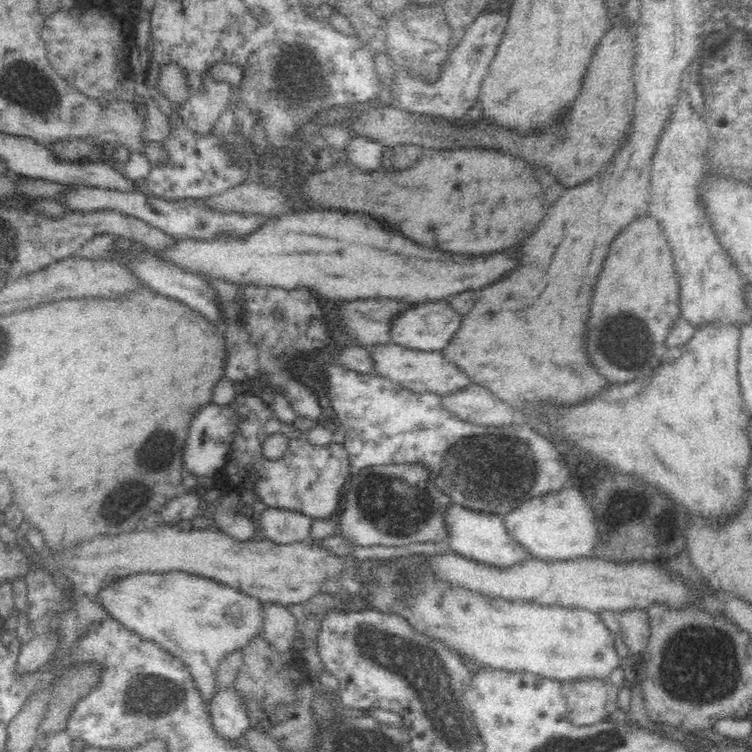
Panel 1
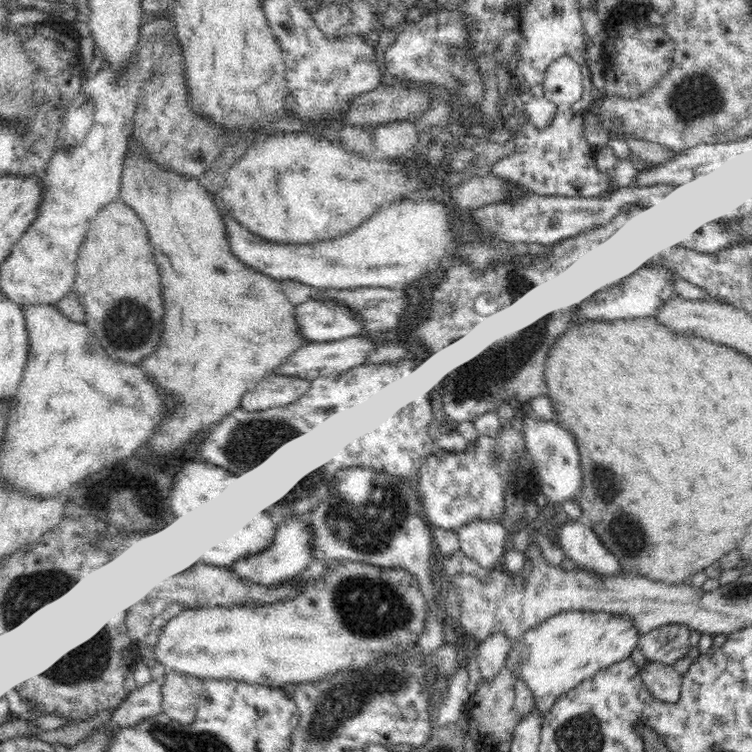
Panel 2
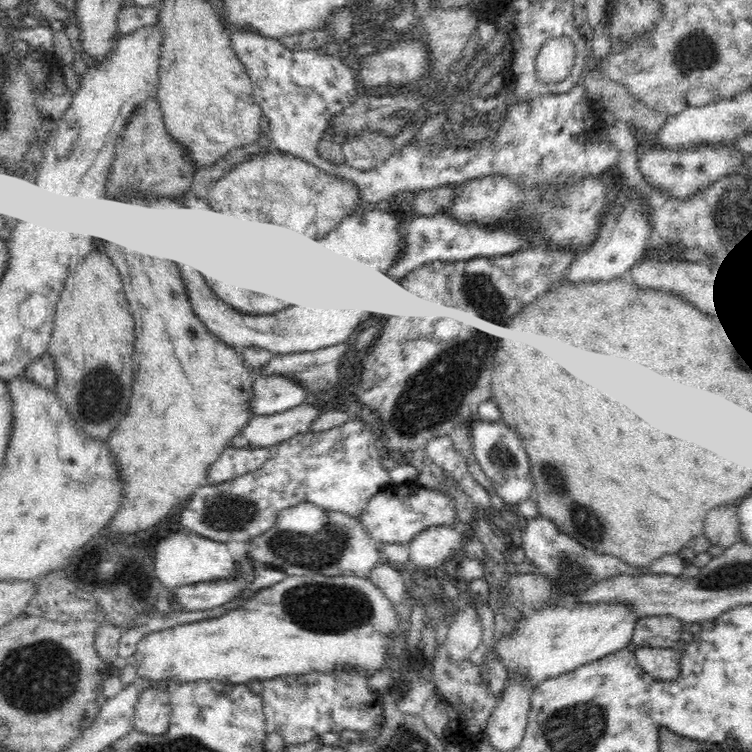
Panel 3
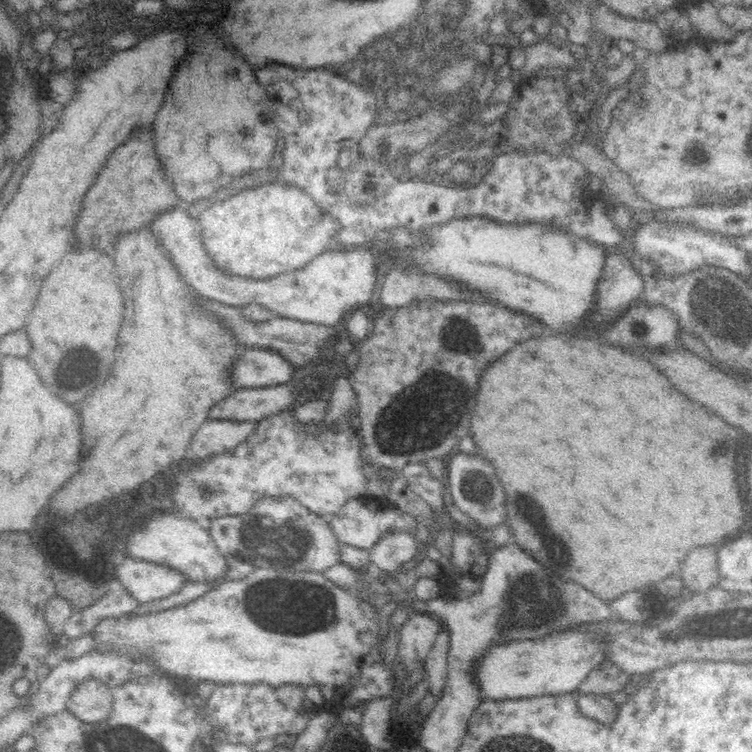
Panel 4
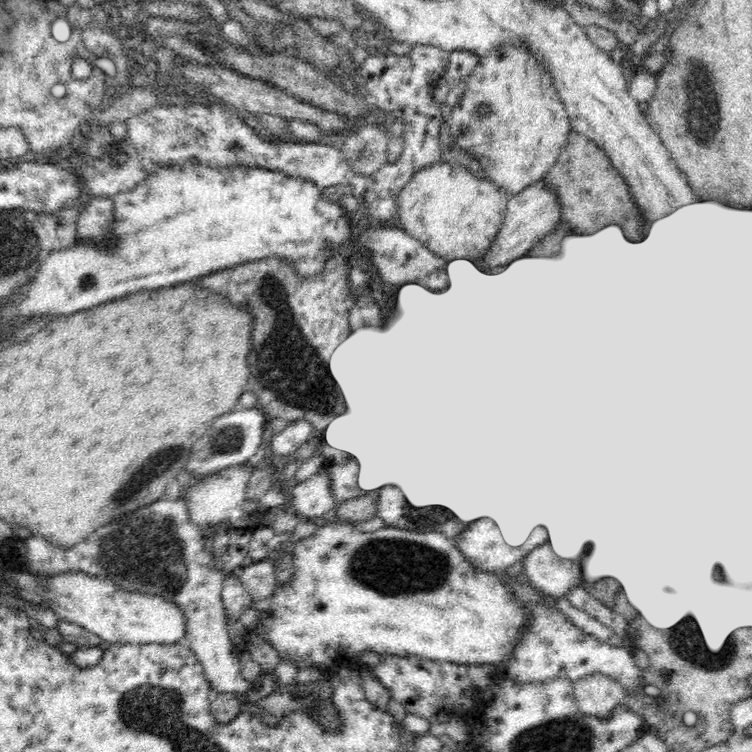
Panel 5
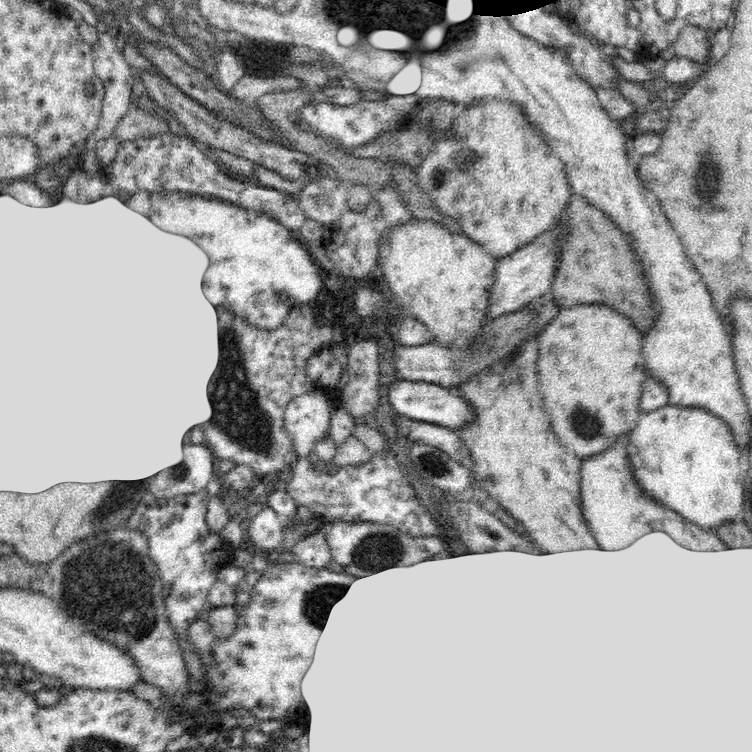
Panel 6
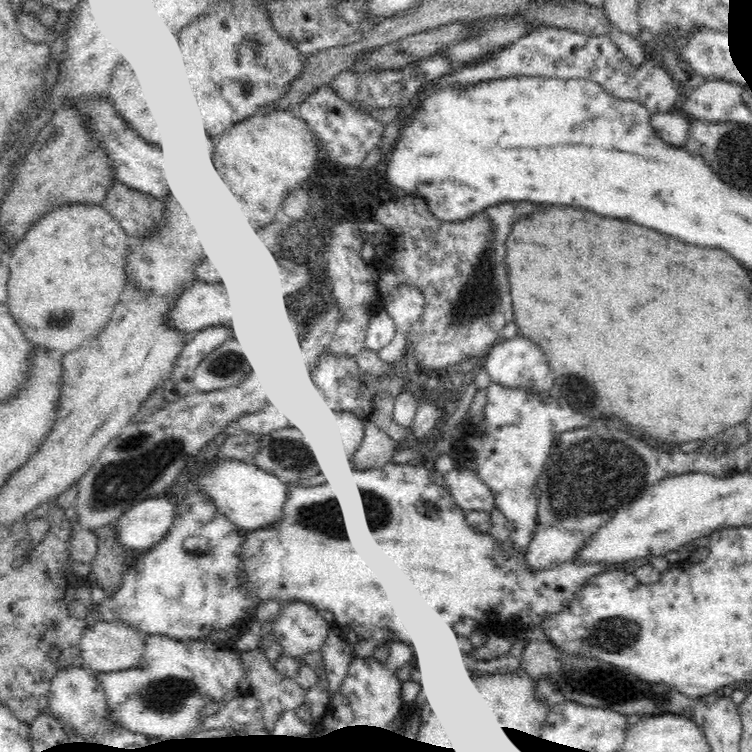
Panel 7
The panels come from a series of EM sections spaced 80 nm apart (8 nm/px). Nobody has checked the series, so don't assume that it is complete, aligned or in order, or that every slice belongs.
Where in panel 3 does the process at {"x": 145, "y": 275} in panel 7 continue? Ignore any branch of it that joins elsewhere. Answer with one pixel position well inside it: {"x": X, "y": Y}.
{"x": 278, "y": 200}

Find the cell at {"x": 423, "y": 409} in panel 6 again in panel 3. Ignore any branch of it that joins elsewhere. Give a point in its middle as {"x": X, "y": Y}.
{"x": 274, "y": 395}

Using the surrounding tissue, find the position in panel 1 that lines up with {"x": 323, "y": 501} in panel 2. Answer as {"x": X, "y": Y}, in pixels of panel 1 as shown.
{"x": 448, "y": 492}

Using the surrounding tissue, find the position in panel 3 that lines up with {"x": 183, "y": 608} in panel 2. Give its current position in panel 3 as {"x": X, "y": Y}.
{"x": 146, "y": 627}

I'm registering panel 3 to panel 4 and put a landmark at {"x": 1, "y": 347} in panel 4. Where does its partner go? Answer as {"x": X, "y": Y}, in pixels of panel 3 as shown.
{"x": 20, "y": 380}

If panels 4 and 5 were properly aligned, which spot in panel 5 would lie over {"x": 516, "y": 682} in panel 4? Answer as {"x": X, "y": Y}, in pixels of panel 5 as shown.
{"x": 157, "y": 632}

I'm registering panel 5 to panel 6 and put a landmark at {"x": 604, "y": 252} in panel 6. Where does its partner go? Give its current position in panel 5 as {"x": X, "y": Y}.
{"x": 612, "y": 192}

